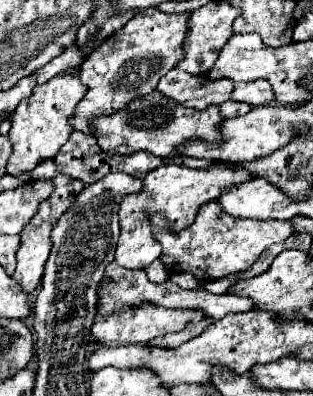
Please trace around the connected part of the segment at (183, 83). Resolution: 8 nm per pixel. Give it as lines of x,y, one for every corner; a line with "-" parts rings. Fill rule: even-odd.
173,68
159,80
157,90
177,100
179,104
185,104
185,108
201,110
211,104
219,106
225,100
229,100
229,92
233,90
233,84
235,82
229,78
211,80
207,76
193,76
181,72
179,68

